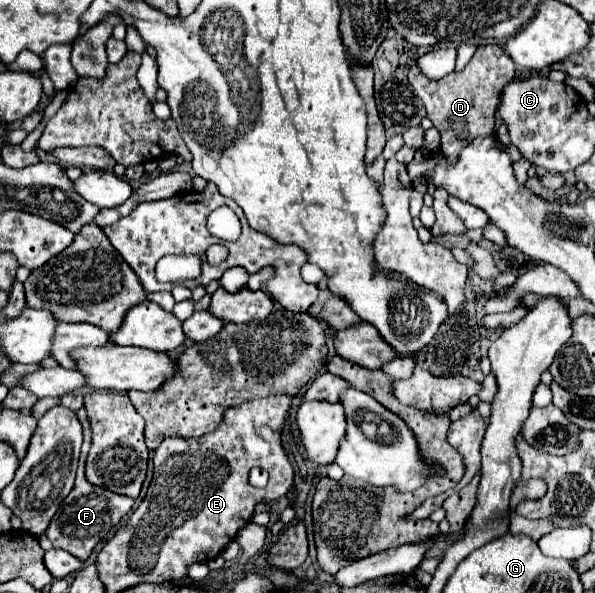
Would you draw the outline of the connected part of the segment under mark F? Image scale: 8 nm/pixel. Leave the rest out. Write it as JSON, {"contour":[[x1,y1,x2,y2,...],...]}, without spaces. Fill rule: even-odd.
{"contour":[[81,408,77,412,77,418,83,426,83,448,81,448,81,458,79,458,79,468,77,468,77,478,75,478,75,486,69,492,69,496,61,502,57,514,53,516,49,528,45,530,45,536,51,540,53,548,61,548,69,554,73,554,79,560,87,560,93,552,93,548,109,534,109,530,119,524,119,520,133,508,133,500,127,496,119,496,113,494,109,490,103,490,99,486,93,486,85,480,85,458,91,446,91,428,89,428,89,420,87,420,87,412,85,408]]}

